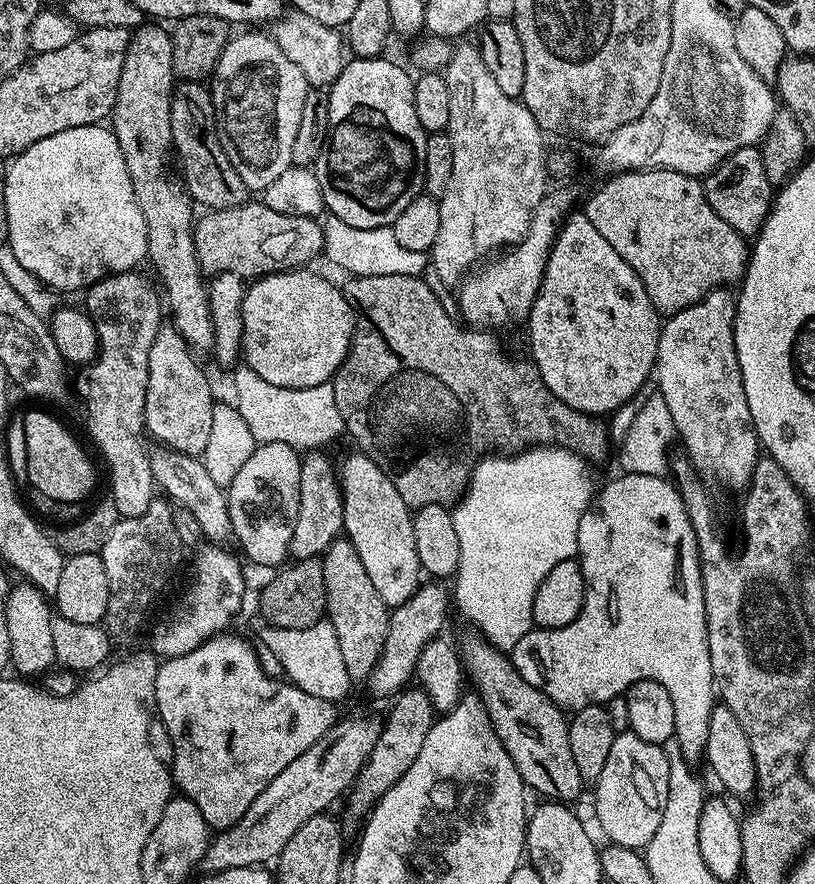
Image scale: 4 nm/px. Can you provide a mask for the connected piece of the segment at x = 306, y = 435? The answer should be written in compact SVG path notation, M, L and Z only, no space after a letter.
M240 366L232 376L232 388L236 391L234 403L238 414L242 414L257 444L282 442L297 450L316 450L319 444L328 444L345 431L344 420L335 406L331 383L309 388L279 388L258 378L254 370Z

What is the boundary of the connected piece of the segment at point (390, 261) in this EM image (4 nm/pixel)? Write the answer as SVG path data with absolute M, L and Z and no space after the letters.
M333 215L323 221L324 250L323 255L328 256L332 264L352 272L353 277L381 276L382 274L406 274L407 276L423 277L430 264L430 256L427 251L404 249L398 244L398 239L391 227L383 228L359 228L358 226L346 226Z

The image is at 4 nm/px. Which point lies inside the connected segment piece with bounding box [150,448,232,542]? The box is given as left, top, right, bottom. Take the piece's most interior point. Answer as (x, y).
(184, 478)

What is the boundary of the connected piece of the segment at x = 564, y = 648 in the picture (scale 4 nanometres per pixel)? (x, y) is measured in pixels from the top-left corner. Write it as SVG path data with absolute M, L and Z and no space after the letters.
M629 472L627 474L620 474L617 480L612 480L604 489L595 493L594 499L588 508L582 514L582 522L578 522L578 546L576 547L578 553L578 559L580 562L580 569L584 575L584 605L582 610L578 614L578 618L574 618L574 622L570 622L566 626L561 628L542 628L539 630L533 630L528 632L519 642L510 649L510 659L513 666L518 670L518 674L526 682L530 682L530 686L534 686L539 692L545 692L554 703L560 707L561 710L575 710L578 708L585 708L591 704L607 705L611 701L617 699L618 694L627 692L628 687L634 682L642 682L643 680L653 680L658 682L658 686L663 686L666 690L666 694L670 694L670 702L674 702L674 730L676 731L674 737L675 747L680 749L680 753L683 754L685 760L689 762L699 761L704 755L704 747L706 746L706 733L709 725L710 714L714 707L714 685L712 683L712 671L710 670L710 646L708 645L708 635L706 634L706 612L704 606L704 595L702 594L702 578L700 577L700 555L698 554L698 546L696 545L696 535L692 529L692 523L690 518L686 514L686 506L682 502L680 492L677 490L675 483L671 479L664 476L647 476L646 474L634 474Z

